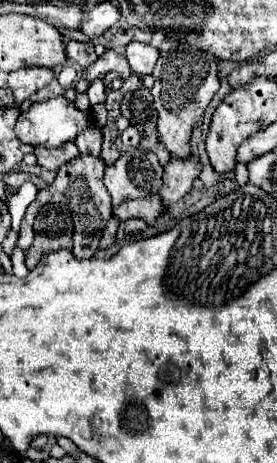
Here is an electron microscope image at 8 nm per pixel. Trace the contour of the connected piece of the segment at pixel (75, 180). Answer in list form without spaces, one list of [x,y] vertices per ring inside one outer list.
[[[79,154],[75,160],[63,164],[57,172],[55,182],[47,188],[47,190],[39,191],[35,200],[29,205],[25,212],[25,216],[21,222],[19,237],[16,245],[23,251],[30,248],[34,240],[33,223],[39,208],[45,206],[47,202],[55,202],[55,204],[67,204],[73,216],[73,224],[75,224],[75,234],[73,234],[73,254],[83,260],[83,258],[93,258],[103,234],[103,228],[107,224],[107,220],[111,218],[111,196],[103,184],[103,170],[105,170],[105,162],[101,156],[93,156],[93,154]]]

